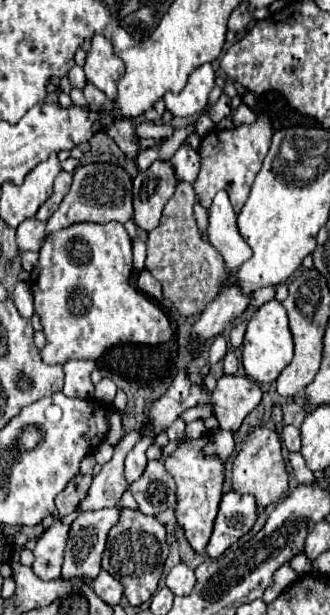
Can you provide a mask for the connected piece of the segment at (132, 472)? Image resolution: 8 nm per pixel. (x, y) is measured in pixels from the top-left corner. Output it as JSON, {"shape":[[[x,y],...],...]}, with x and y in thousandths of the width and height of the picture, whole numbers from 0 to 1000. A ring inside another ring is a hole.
{"shape":[[[427,711],[415,717],[415,724],[391,733],[391,740],[379,746],[379,779],[385,779],[385,785],[403,785],[433,772],[439,756],[445,756],[439,733],[445,733],[452,724],[464,724],[464,714],[458,711]]]}

